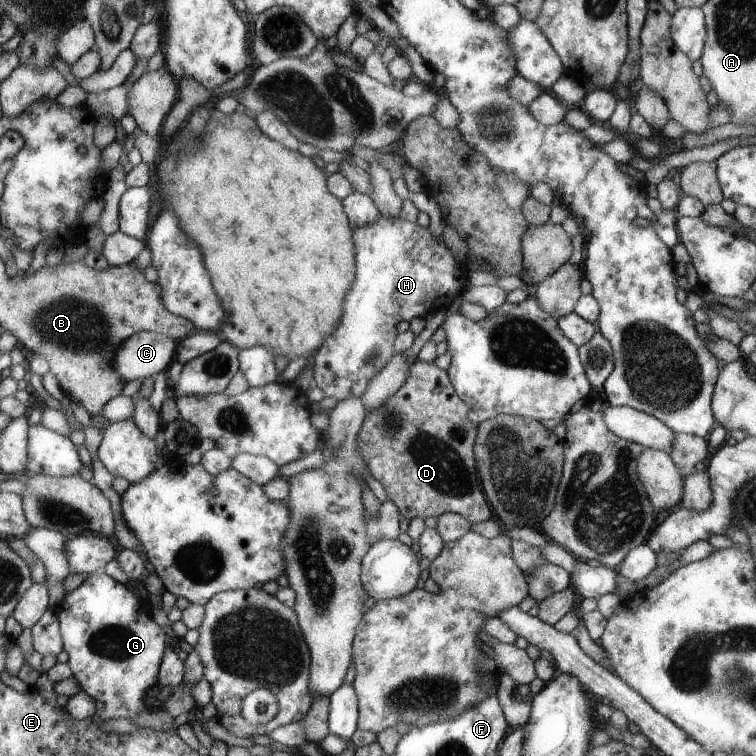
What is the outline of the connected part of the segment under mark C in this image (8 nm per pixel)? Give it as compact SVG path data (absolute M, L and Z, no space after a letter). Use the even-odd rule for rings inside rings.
M144 331L136 332L128 340L124 340L120 352L116 352L114 358L114 370L120 374L124 382L139 378L154 377L158 372L167 372L171 364L176 360L174 352L177 352L178 341L172 340L169 333Z

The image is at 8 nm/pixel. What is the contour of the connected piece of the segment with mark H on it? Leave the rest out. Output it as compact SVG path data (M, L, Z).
M404 200L402 205L398 217L379 215L374 223L354 228L356 278L350 292L346 292L346 304L342 304L342 322L330 336L326 336L325 343L318 348L314 356L314 366L312 366L316 386L324 392L324 396L336 397L339 402L364 396L370 380L376 378L382 372L382 368L390 362L394 354L392 342L396 338L398 322L425 317L440 306L448 311L452 300L468 290L466 280L468 271L462 272L458 260L443 242L443 238L434 237L429 228L422 228L416 222L418 208L414 201Z

